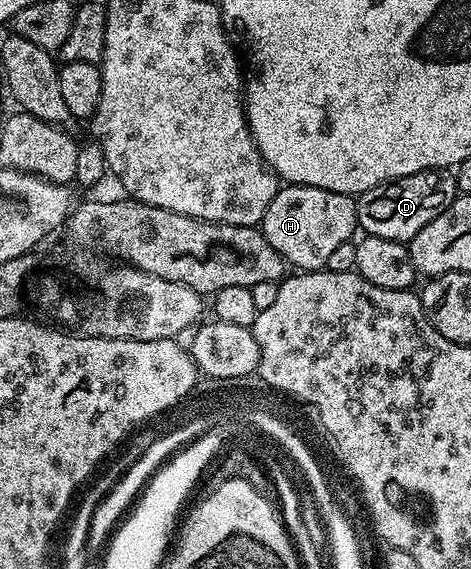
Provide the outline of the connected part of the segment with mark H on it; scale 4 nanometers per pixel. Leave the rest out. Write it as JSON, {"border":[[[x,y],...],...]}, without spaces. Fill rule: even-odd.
{"border":[[[282,186],[275,193],[267,213],[263,213],[259,230],[285,258],[290,268],[302,271],[320,271],[327,268],[327,257],[337,246],[350,242],[357,226],[357,201],[352,195],[335,193],[318,187]]]}

